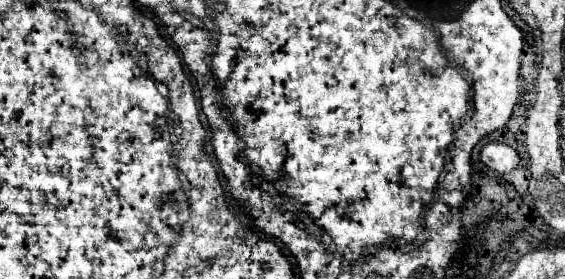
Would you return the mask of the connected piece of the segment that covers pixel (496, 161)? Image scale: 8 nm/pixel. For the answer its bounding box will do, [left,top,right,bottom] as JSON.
[480,142,520,174]

